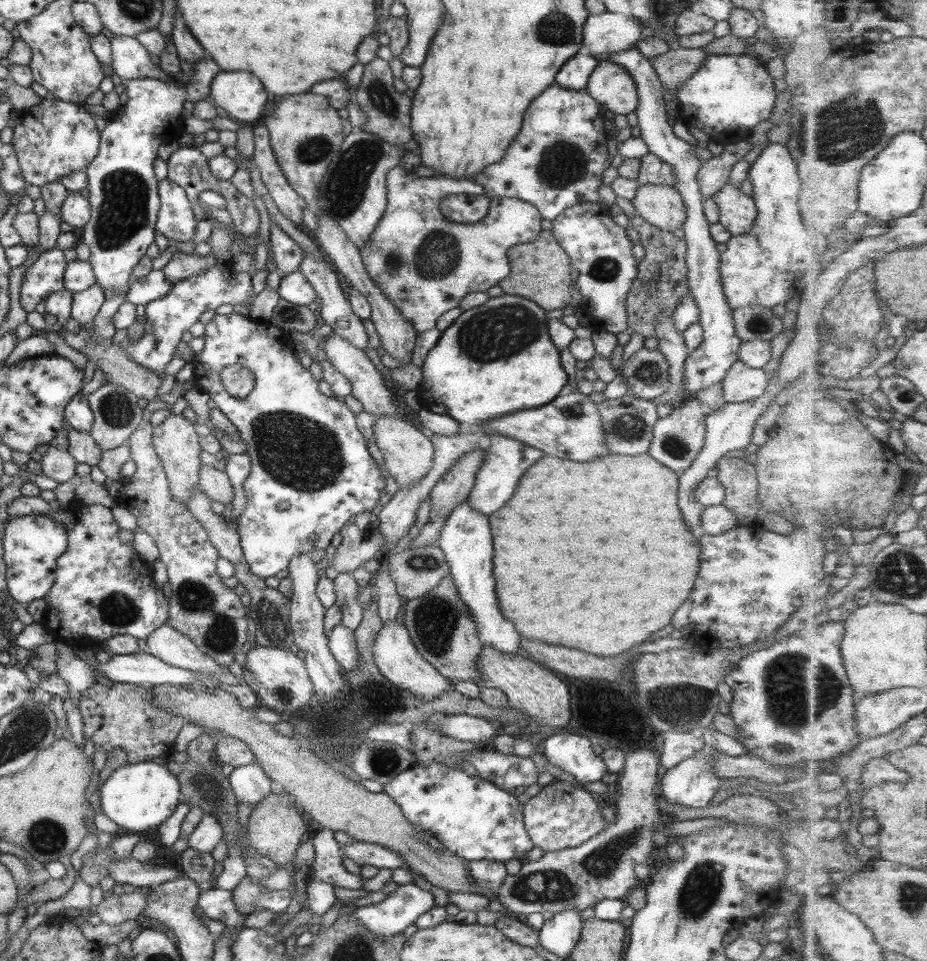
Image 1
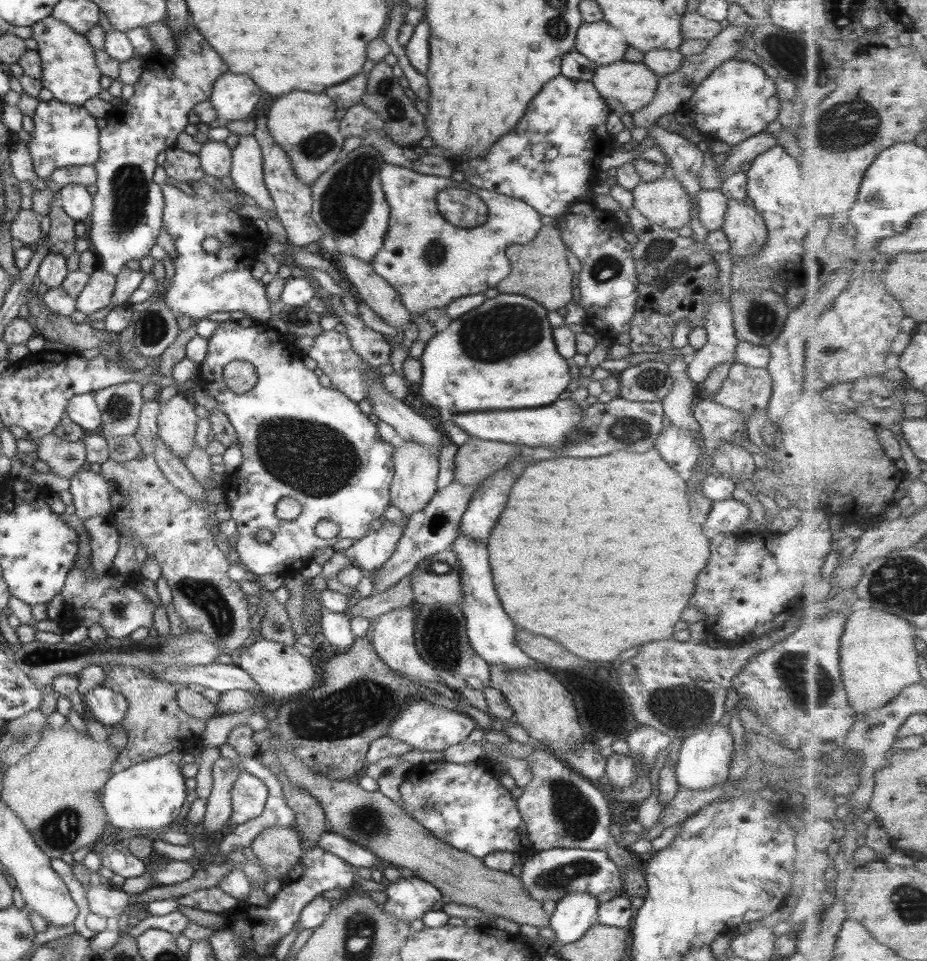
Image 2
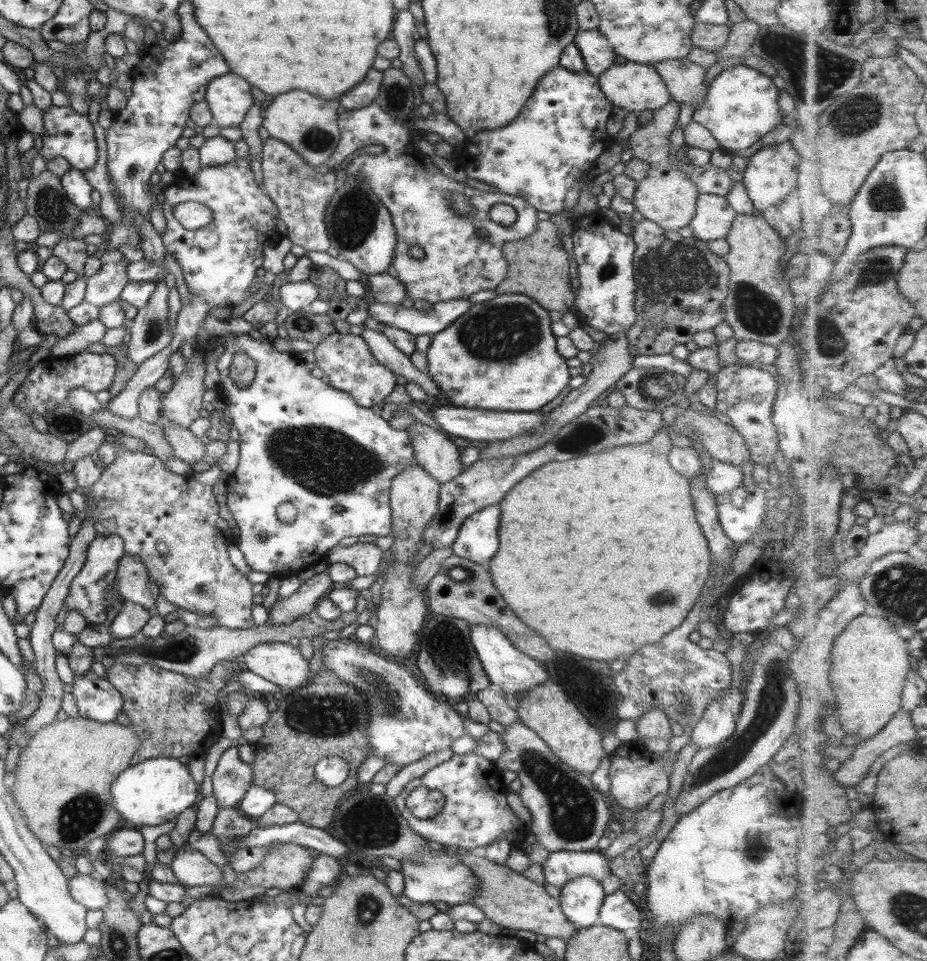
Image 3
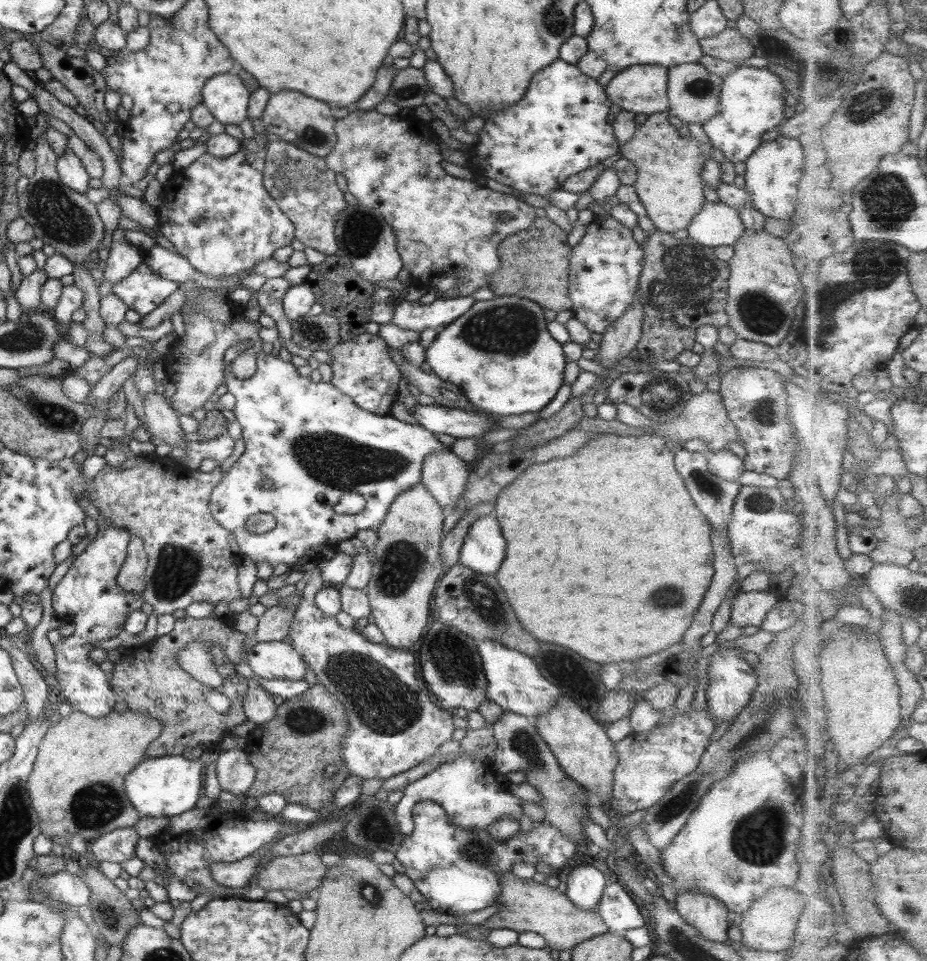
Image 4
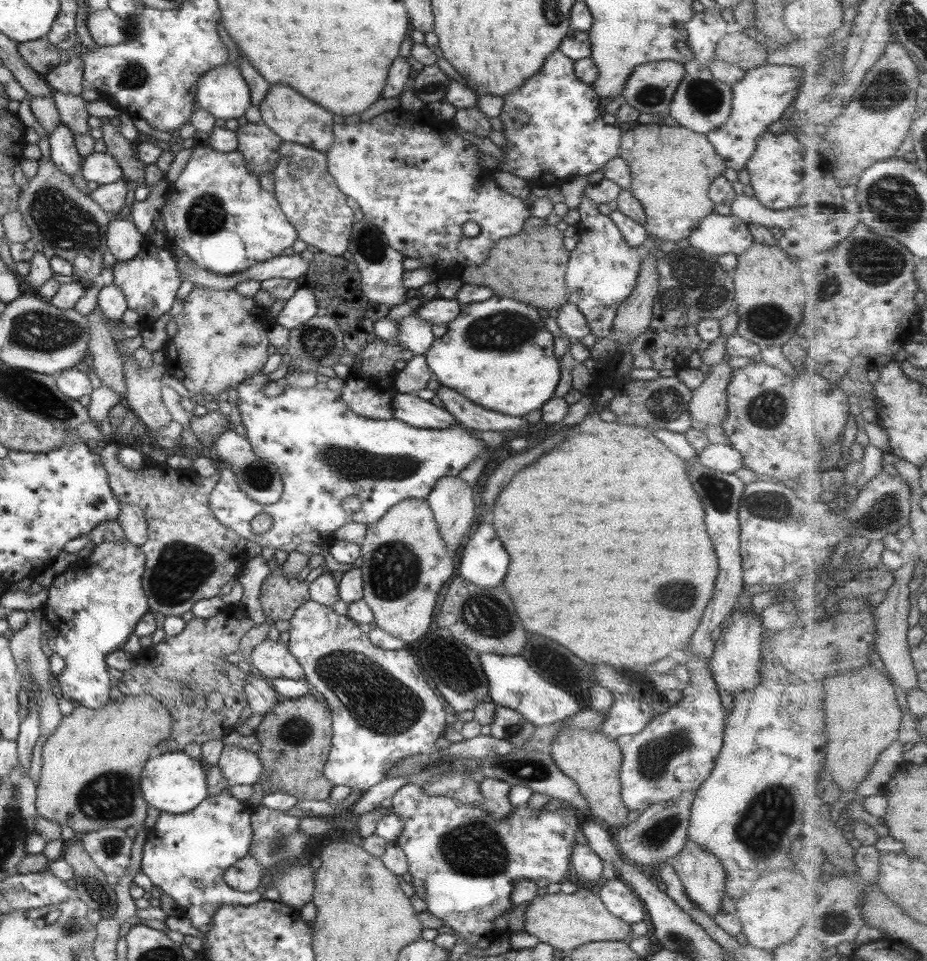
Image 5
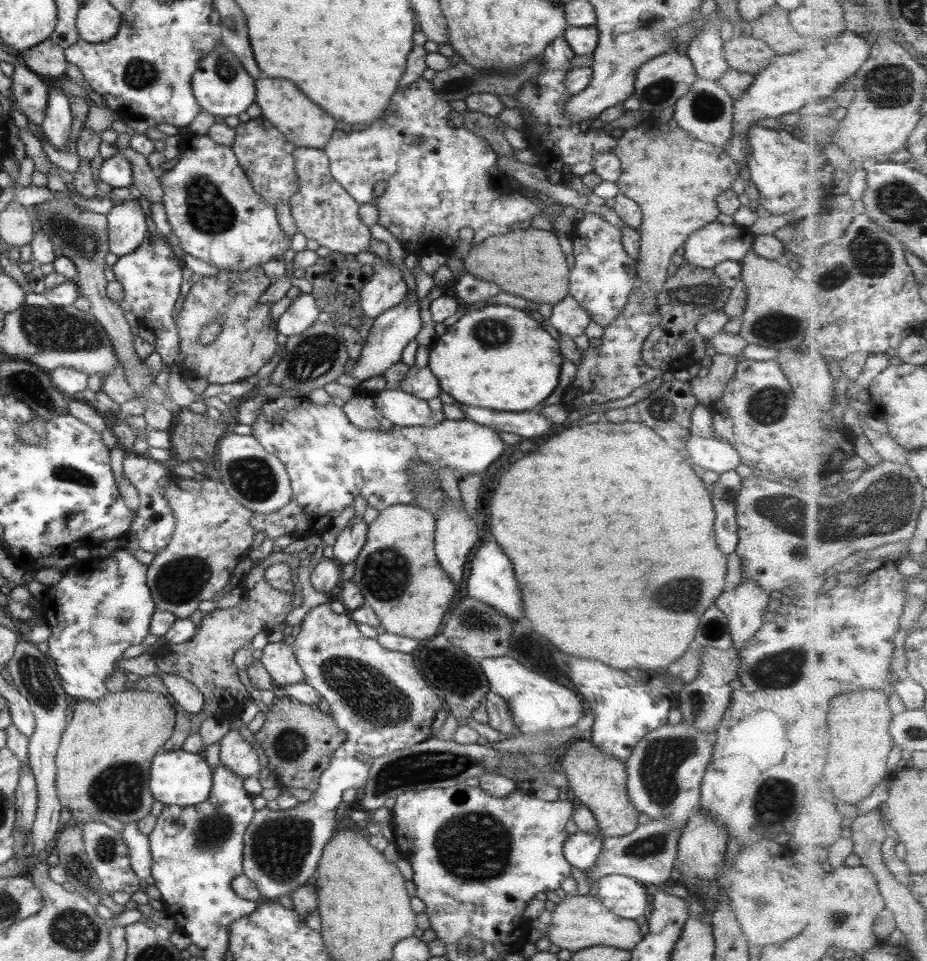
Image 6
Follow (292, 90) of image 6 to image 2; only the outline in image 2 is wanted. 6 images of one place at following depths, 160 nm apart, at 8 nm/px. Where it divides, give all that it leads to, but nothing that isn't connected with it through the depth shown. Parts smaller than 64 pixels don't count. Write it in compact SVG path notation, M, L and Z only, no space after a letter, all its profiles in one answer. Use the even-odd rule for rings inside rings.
M297 90L277 98L269 106L266 116L269 135L285 152L293 175L303 184L313 183L340 155L344 138L339 131L339 121L335 119L335 109L333 101L325 94L307 94Z

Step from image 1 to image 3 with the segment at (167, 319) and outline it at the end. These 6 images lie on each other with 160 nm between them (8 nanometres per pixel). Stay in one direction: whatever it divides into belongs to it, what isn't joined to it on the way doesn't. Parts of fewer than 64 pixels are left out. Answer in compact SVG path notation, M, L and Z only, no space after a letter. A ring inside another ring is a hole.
M235 157L233 161L217 167L200 167L197 174L186 175L181 170L178 173L179 182L174 180L160 196L160 208L166 225L163 231L162 243L181 268L183 280L190 292L196 292L206 302L208 308L233 308L245 302L252 294L249 286L253 284L255 271L262 267L262 252L281 238L275 229L273 218L278 211L271 200L263 194L254 181L247 161ZM183 202L197 202L211 212L211 222L206 227L197 230L185 230L171 215L171 208Z

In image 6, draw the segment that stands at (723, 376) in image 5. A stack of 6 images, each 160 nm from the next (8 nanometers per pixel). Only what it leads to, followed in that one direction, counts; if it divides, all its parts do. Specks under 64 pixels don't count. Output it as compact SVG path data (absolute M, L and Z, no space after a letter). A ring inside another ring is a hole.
M715 353L707 374L702 378L693 377L688 380L691 394L695 397L697 405L708 407L722 395L725 385L733 376L738 360L737 356Z

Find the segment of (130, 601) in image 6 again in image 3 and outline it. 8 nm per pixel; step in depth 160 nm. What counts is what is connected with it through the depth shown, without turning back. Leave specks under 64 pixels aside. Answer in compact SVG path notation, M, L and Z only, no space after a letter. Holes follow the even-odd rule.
M116 534L96 535L87 545L85 562L69 585L63 608L79 612L87 626L107 624L110 614L105 613L105 608L109 604L104 601L104 592L107 586L112 584L118 570L119 557L123 555L123 541ZM92 673L73 675L73 685L68 688L76 702L78 716L105 724L115 720L122 712L122 698L113 686Z

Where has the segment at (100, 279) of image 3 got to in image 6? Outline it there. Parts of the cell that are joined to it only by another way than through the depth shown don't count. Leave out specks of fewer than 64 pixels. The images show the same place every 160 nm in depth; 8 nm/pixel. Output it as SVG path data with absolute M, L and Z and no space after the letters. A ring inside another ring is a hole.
M129 198L116 206L113 204L106 215L106 231L108 234L108 249L111 254L120 257L133 252L146 237L148 232L145 227L145 215L139 207L137 200Z

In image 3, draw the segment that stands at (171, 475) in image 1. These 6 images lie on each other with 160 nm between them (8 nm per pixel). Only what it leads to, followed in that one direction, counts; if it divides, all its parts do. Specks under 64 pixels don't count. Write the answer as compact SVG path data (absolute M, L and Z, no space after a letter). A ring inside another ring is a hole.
M200 328L197 331L196 338L194 339L193 354L190 362L186 361L184 371L173 380L172 387L162 395L160 418L163 421L170 421L172 424L176 424L181 428L188 429L191 426L191 422L198 418L198 412L203 406L201 402L201 395L206 389L202 383L204 368L206 364L206 358L212 354L213 350L217 346L223 346L227 341L230 341L236 334L225 333L224 335L212 335Z

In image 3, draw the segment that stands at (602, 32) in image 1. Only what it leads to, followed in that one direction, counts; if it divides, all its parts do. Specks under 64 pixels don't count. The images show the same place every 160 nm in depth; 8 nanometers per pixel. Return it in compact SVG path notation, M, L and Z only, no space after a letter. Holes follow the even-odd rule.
M597 30L577 31L572 42L581 53L586 72L598 76L613 65L615 54L610 44Z

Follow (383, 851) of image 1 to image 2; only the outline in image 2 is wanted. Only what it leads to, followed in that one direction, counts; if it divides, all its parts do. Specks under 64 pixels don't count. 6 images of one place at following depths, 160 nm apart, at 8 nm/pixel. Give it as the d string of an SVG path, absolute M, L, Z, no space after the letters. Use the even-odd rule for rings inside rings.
M325 832L318 836L316 847L322 848L341 858L352 867L382 867L381 859L370 850L341 837L340 835Z

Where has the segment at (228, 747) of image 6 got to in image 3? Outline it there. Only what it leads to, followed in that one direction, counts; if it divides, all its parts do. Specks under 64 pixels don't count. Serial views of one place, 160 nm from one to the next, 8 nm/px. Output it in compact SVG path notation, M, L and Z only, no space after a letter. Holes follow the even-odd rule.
M235 746L225 750L211 774L212 795L218 808L236 808L242 794L252 783L251 765L239 759Z

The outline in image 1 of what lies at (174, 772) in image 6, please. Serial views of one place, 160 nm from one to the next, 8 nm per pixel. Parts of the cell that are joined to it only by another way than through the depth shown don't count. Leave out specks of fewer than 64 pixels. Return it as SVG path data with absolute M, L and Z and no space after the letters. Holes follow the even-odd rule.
M150 760L137 764L126 763L116 768L99 788L99 804L102 813L119 828L133 833L146 833L157 828L178 805L178 782L167 767Z

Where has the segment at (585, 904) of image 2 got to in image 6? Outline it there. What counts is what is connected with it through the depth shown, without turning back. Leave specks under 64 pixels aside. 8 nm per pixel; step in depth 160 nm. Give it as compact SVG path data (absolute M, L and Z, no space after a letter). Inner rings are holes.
M579 830L575 831L568 835L567 840L563 843L562 851L565 860L577 870L587 870L598 859L602 839L599 833L585 834Z

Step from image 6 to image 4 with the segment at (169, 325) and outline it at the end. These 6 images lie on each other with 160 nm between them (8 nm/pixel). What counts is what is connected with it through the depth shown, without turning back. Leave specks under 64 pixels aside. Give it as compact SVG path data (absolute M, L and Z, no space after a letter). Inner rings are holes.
M141 262L129 276L113 285L112 293L141 317L157 308L173 291L178 289L176 283L159 278Z

